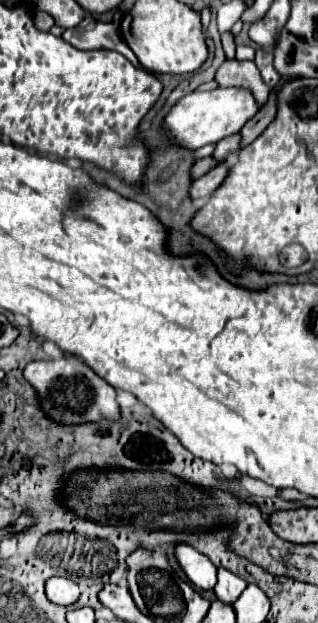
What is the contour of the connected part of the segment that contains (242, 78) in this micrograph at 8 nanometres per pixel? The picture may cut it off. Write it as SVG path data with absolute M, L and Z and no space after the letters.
M225 60L223 66L217 70L215 80L221 88L235 86L235 88L249 90L253 94L253 98L257 100L259 108L263 108L269 100L269 86L265 82L261 82L261 74L253 62Z

